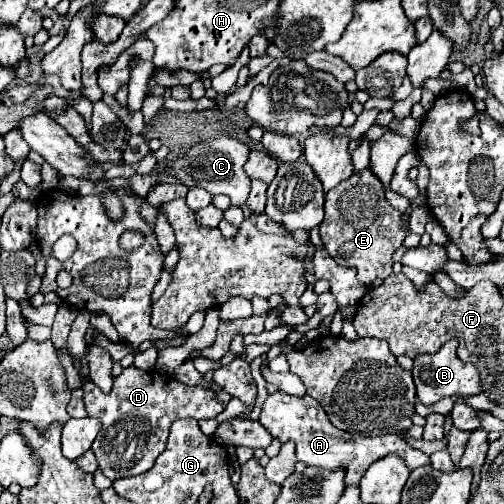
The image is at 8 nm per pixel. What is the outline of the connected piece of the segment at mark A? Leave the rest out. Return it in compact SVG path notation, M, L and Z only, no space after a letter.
M278 390L264 400L262 412L260 412L260 422L272 434L272 438L278 438L280 442L286 442L286 440L296 442L296 456L306 466L318 466L318 468L330 468L330 470L346 468L346 484L348 486L358 484L360 478L364 476L364 472L368 470L368 466L388 454L396 454L396 456L404 458L404 462L412 470L418 466L430 464L430 458L424 452L410 448L396 434L366 438L366 436L354 436L354 434L334 428L334 424L330 424L322 406L312 396L296 398L296 396L286 396L284 392Z

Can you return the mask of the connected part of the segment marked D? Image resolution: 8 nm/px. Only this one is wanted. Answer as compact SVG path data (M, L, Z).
M134 366L122 370L122 374L114 378L114 388L108 394L104 394L92 382L84 382L82 390L88 416L100 418L104 424L92 444L92 450L100 464L100 470L110 480L148 472L166 448L168 430L174 420L216 418L226 408L210 390L186 386L174 378L162 376L156 370L138 370Z

